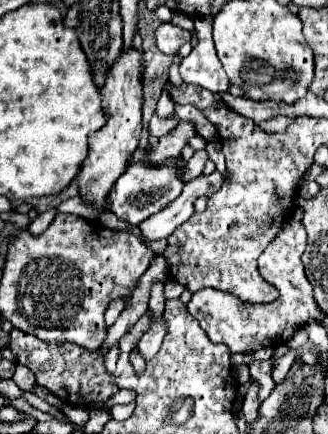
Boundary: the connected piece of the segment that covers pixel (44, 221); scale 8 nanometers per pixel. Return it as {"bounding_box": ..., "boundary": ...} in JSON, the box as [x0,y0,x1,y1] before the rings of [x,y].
{"bounding_box":[28,208,56,235],"boundary":[[[52,208],[44,213],[41,213],[38,217],[31,221],[30,225],[28,226],[28,230],[33,235],[39,235],[43,233],[49,227],[56,215],[56,208]]]}

